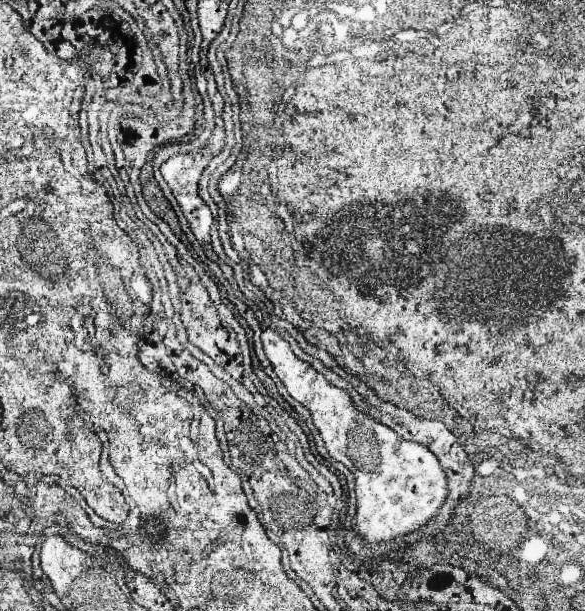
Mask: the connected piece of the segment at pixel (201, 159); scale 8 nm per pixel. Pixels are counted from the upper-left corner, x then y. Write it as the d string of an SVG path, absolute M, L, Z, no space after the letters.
M205 62L205 66L203 66L203 72L205 72L205 78L207 78L207 82L209 82L209 98L211 98L213 110L215 110L215 130L213 130L213 136L211 136L209 144L207 144L205 148L197 150L197 152L171 156L167 162L161 164L161 174L163 174L165 182L169 184L173 196L177 198L177 202L179 202L179 206L181 206L181 210L183 210L183 214L185 214L189 226L191 226L191 232L197 236L197 240L199 240L201 244L209 244L209 230L211 230L211 226L213 226L213 216L211 216L209 206L207 206L207 204L199 198L199 194L197 194L197 182L199 182L199 178L201 178L201 172L203 172L205 166L209 164L209 160L211 160L213 156L217 156L217 154L221 152L221 148L225 146L225 126L223 126L223 118L221 118L221 114L223 114L223 98L221 98L221 94L217 92L215 78L213 78L213 72L211 72L211 68L209 68L207 62Z

